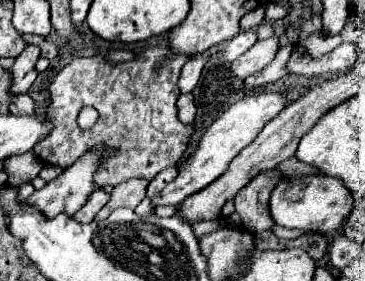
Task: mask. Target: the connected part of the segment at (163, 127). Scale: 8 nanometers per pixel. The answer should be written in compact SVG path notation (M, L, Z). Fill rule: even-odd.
M101 47L101 51L91 57L77 57L53 77L49 87L51 101L47 105L51 133L41 139L33 151L43 159L43 163L67 169L89 147L105 143L119 149L113 157L113 185L133 177L151 181L161 169L173 167L179 161L193 133L191 127L179 121L175 105L179 99L179 71L189 57L173 55L165 61L165 57L169 57L167 47L149 47L137 61L111 63L109 53L111 49ZM85 105L99 111L99 119L89 131L83 131L77 125L77 113Z

